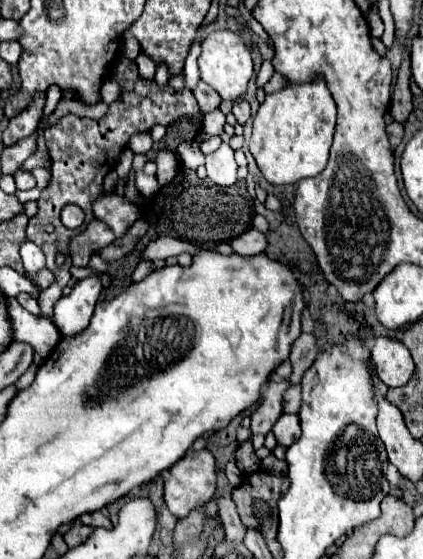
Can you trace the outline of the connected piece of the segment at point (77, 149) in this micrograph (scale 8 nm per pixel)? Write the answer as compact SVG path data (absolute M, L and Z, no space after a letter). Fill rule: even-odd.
M121 58L119 64L115 66L115 80L121 84L123 96L121 96L121 100L117 100L109 106L109 112L105 118L95 122L91 118L79 118L75 114L67 114L57 124L53 124L45 130L45 142L47 142L49 154L51 154L53 178L51 178L51 184L41 192L41 196L37 200L39 212L29 220L27 238L35 244L39 242L39 248L47 256L47 268L55 274L55 282L49 288L41 290L41 296L39 296L41 316L47 320L51 318L51 314L49 314L51 306L63 296L63 288L71 280L71 272L69 272L71 256L67 254L67 244L73 236L83 232L85 226L93 220L91 206L97 198L103 196L103 178L117 164L117 158L119 158L121 150L125 148L125 144L129 142L129 138L137 132L149 132L151 126L155 126L155 124L169 126L171 122L175 122L181 116L187 116L187 118L201 116L195 96L191 92L183 90L181 94L175 94L169 86L161 90L155 82L147 82L147 80L139 78L137 66L127 58ZM65 204L77 204L83 208L85 222L81 228L69 230L61 224L59 212ZM47 224L55 226L53 234L45 232ZM57 254L65 256L65 262L61 266L55 262Z

